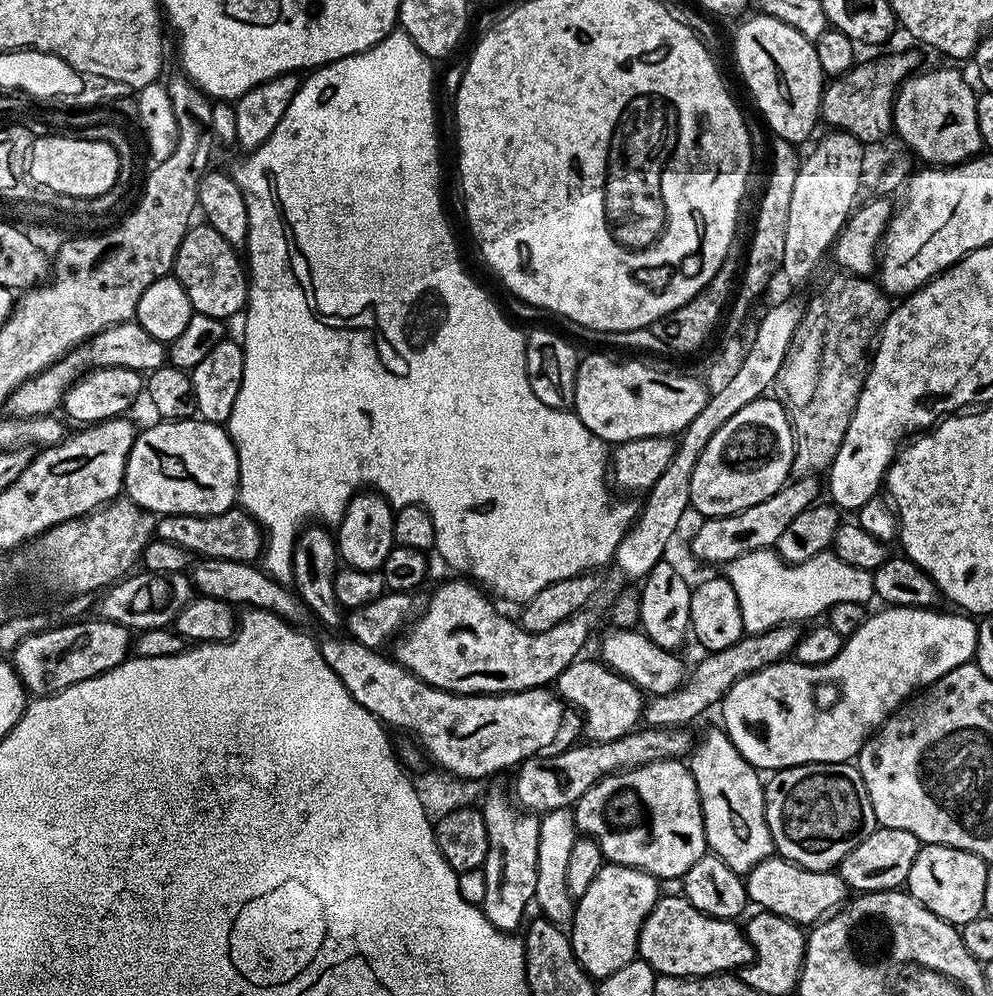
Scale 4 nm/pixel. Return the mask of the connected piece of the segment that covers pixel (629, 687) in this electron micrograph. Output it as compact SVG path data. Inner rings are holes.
M581 658L566 666L555 680L554 688L560 699L582 717L583 735L594 744L614 742L628 735L641 723L644 715L645 693L596 658Z

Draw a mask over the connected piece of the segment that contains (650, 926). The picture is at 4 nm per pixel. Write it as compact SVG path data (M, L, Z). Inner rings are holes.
M682 894L661 895L640 927L637 953L657 975L700 979L738 970L749 964L755 952L745 929L736 920L719 920L702 914Z

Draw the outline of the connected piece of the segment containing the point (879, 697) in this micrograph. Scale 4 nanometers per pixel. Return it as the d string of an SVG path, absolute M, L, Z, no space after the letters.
M899 606L881 607L881 612L876 612L861 620L860 625L854 630L852 636L845 639L842 650L830 662L825 664L798 664L795 659L785 658L778 664L771 664L730 686L730 690L724 695L722 709L724 708L724 722L722 728L727 733L730 742L737 748L738 753L753 765L757 770L779 770L781 768L793 768L799 764L843 764L859 757L860 749L868 741L869 736L900 707L913 694L919 693L938 678L950 674L958 666L969 663L976 654L976 641L974 639L977 621L968 614L952 612L936 612L932 608L901 608Z

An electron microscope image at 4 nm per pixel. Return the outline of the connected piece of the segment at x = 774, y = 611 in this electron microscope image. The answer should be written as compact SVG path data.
M763 548L750 554L742 554L736 560L726 565L726 578L730 586L734 586L734 594L738 594L738 606L742 610L742 622L745 633L765 632L776 628L780 624L790 624L808 620L811 616L827 613L838 602L854 602L855 604L867 605L868 599L876 596L872 572L867 568L855 568L850 562L842 562L835 552L829 550L820 552L814 558L797 564L787 564L775 551Z

